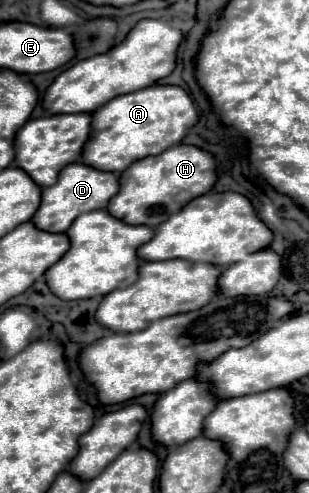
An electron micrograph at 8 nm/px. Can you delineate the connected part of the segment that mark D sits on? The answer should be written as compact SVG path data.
M83 162L69 164L59 172L59 180L55 186L43 188L41 206L33 216L33 222L37 228L47 232L67 232L73 220L81 212L93 212L105 208L109 200L117 194L117 188L119 188L119 180L115 172L97 172L97 168L89 168Z

